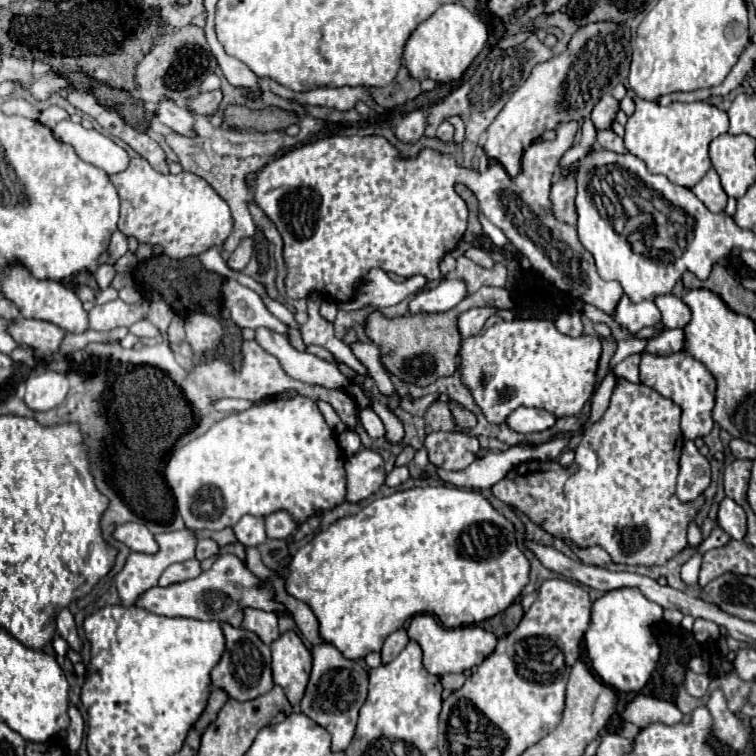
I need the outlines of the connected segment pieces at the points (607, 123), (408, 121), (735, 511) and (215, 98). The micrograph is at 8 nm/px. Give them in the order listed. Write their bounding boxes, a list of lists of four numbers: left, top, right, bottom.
[[592,94,620,132],[394,110,426,144],[716,498,746,540],[186,90,222,116]]

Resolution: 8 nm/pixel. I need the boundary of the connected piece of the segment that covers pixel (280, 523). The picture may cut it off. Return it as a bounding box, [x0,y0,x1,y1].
[266,510,296,540]

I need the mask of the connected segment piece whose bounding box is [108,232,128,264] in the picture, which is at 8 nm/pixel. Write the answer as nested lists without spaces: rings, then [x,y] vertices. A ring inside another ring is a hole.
[[[118,232],[112,236],[112,242],[110,242],[110,256],[112,256],[112,260],[110,260],[110,264],[114,264],[116,260],[118,260],[118,256],[122,256],[122,254],[126,254],[128,252],[128,240],[124,238],[124,236],[118,236]]]

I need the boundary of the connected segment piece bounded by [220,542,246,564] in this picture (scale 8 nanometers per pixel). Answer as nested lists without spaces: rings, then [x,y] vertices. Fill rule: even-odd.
[[[230,542],[230,544],[224,544],[224,546],[220,546],[220,554],[222,554],[222,550],[224,550],[226,554],[234,554],[234,556],[238,556],[238,558],[246,564],[246,548],[244,548],[240,542]]]

